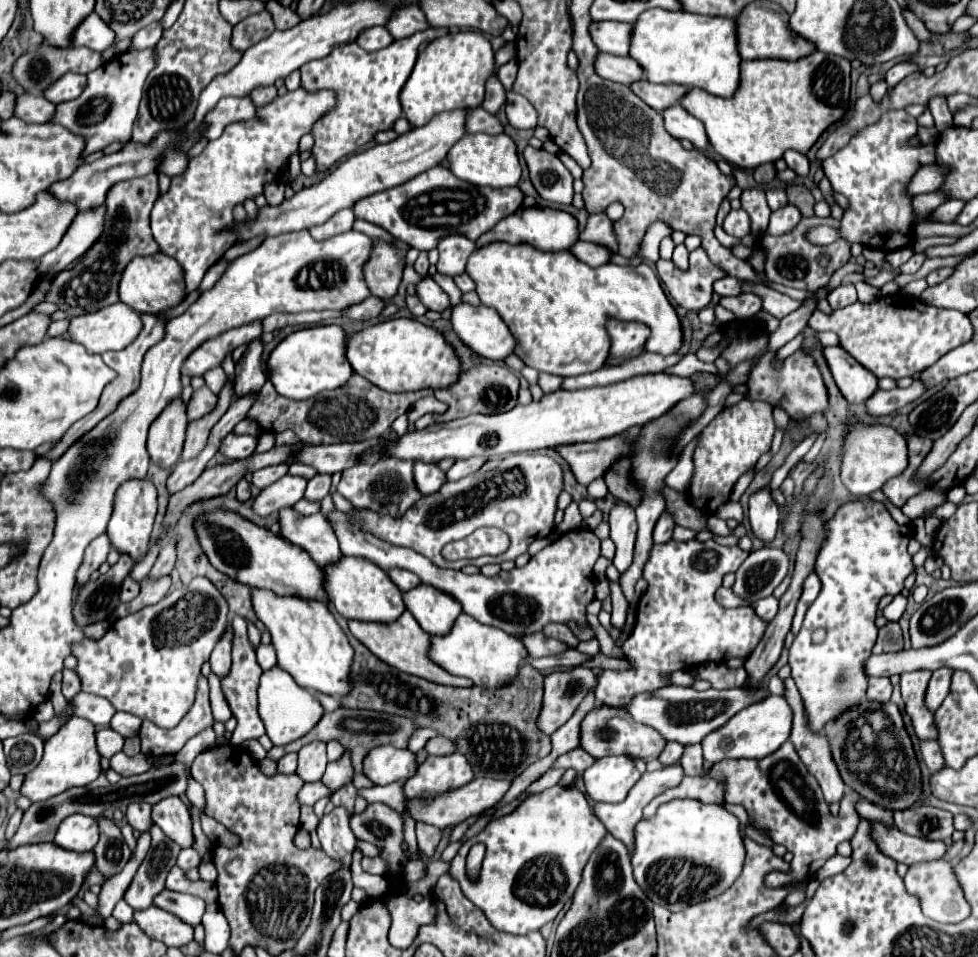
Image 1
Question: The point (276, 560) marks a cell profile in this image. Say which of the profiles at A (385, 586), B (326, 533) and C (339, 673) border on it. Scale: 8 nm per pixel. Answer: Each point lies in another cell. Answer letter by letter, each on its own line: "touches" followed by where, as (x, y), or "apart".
A: touches (323, 586)
B: touches (301, 548)
C: touches (289, 594)

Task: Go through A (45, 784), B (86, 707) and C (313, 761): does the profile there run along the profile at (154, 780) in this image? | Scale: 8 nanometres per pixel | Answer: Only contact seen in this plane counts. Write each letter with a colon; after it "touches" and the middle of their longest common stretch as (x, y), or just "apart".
A: touches (59, 792)
B: apart
C: apart

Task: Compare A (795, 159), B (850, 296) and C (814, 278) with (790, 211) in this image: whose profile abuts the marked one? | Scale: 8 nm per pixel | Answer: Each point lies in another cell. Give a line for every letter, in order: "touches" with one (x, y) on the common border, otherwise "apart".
A: apart
B: apart
C: touches (785, 232)

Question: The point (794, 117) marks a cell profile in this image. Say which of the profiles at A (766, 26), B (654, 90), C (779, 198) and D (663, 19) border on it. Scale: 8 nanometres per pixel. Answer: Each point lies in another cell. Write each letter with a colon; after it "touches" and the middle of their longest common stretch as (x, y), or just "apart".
A: touches (779, 58)
B: touches (682, 96)
C: apart
D: touches (721, 96)

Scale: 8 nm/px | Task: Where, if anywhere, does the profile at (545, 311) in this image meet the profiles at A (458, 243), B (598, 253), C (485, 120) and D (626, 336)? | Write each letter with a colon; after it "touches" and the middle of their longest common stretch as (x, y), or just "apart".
A: touches (468, 259)
B: touches (585, 262)
C: apart
D: touches (624, 321)

